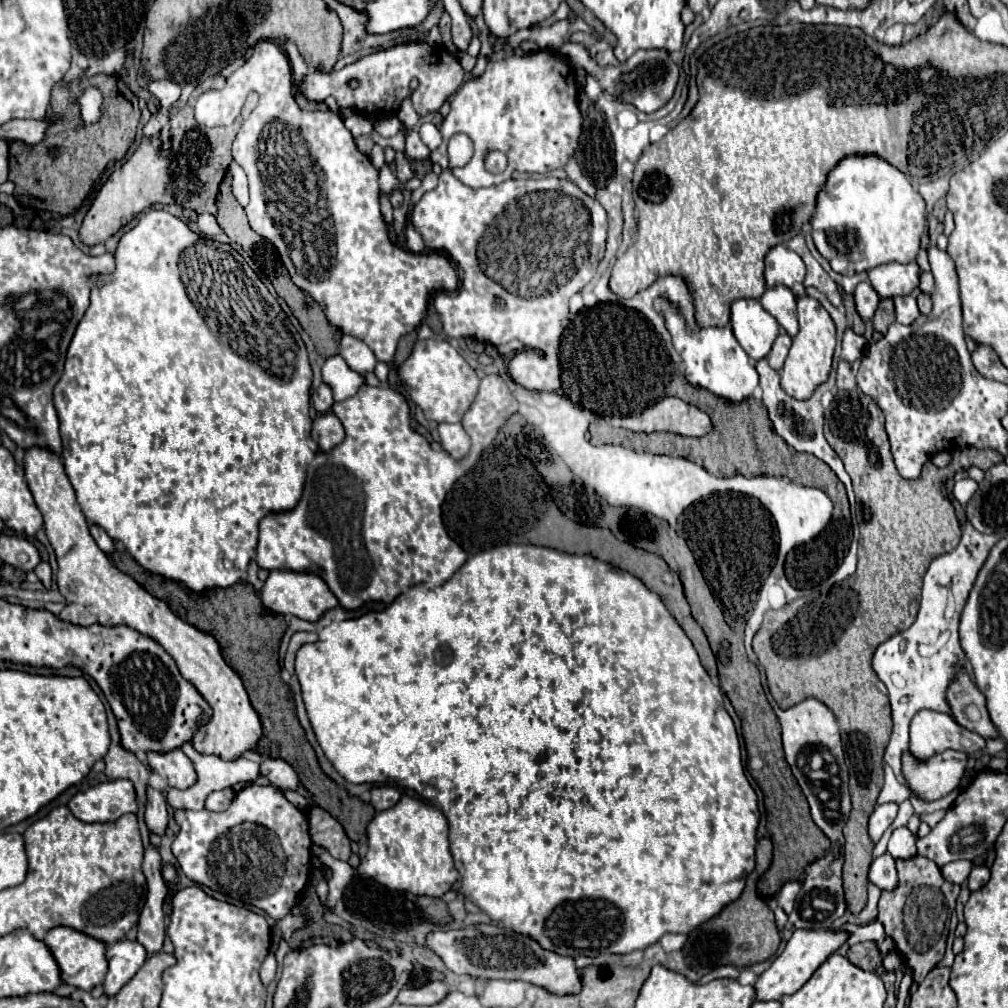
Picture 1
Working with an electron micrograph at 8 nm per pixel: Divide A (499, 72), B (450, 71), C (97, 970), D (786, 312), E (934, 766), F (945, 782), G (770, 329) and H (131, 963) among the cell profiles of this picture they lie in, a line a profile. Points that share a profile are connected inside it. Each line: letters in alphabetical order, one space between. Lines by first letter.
A
B
C
D
E F
G
H

